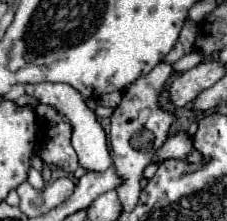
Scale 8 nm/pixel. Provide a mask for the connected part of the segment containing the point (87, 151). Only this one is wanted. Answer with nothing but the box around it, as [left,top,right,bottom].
[27,83,113,173]

